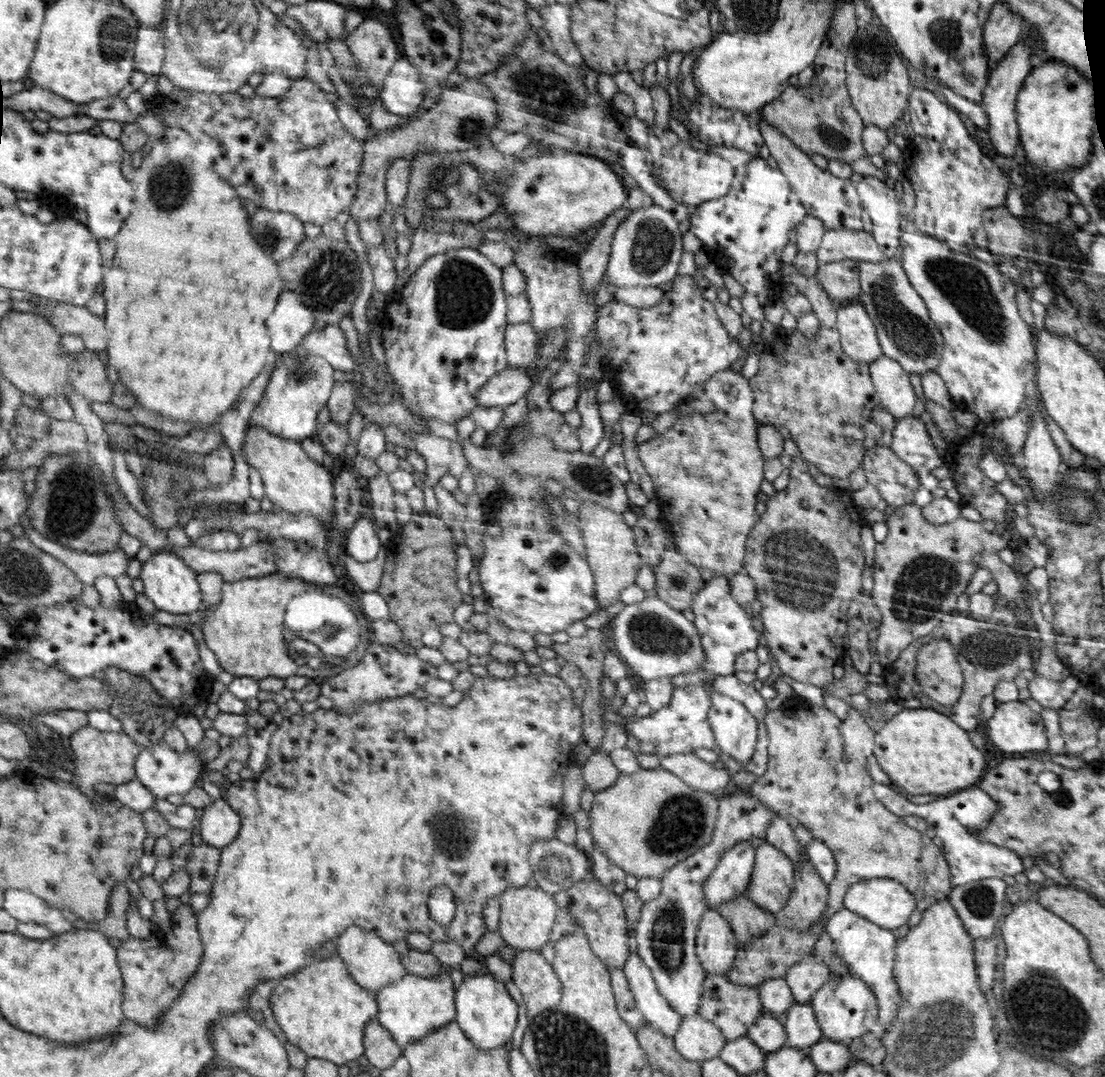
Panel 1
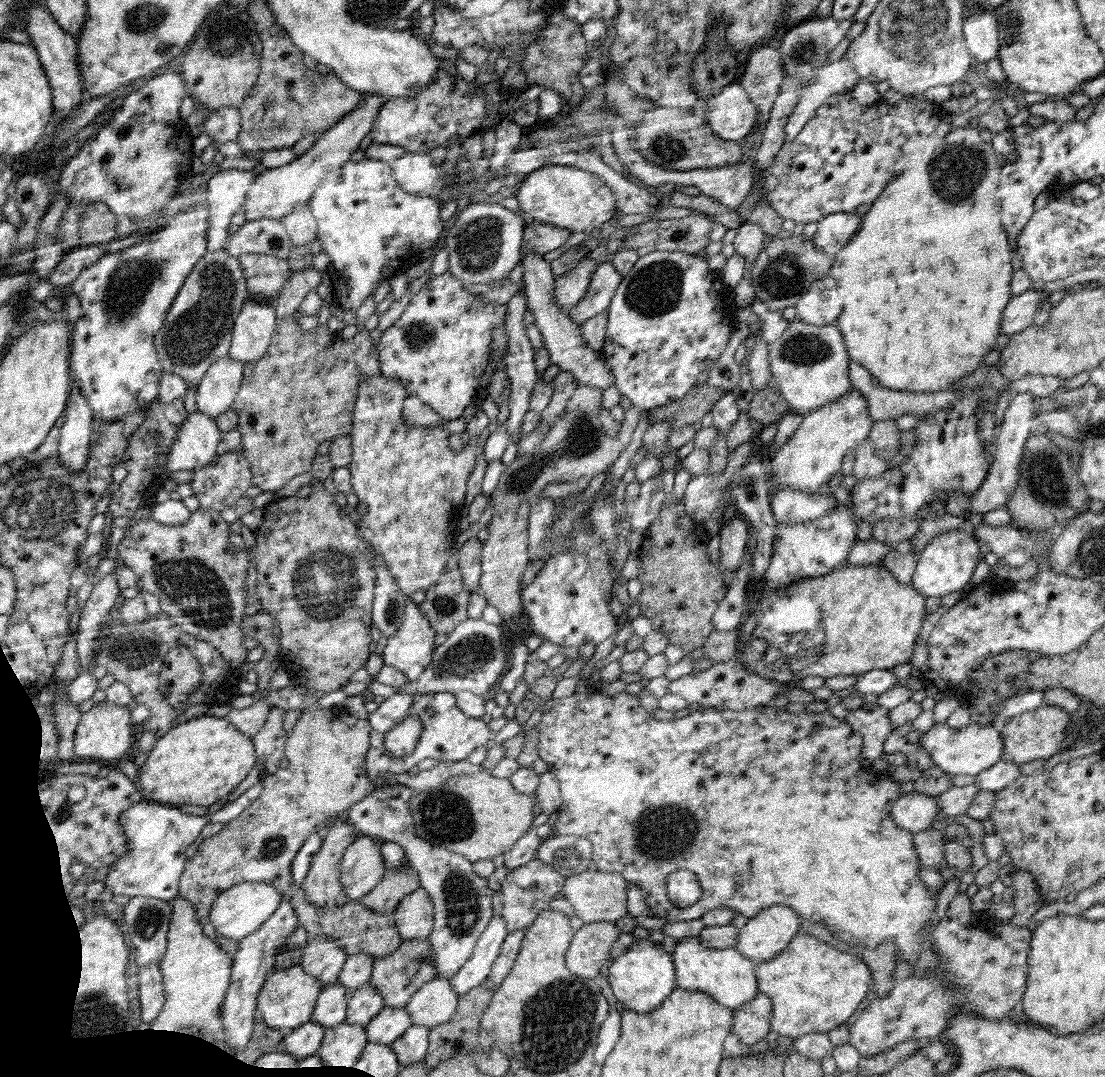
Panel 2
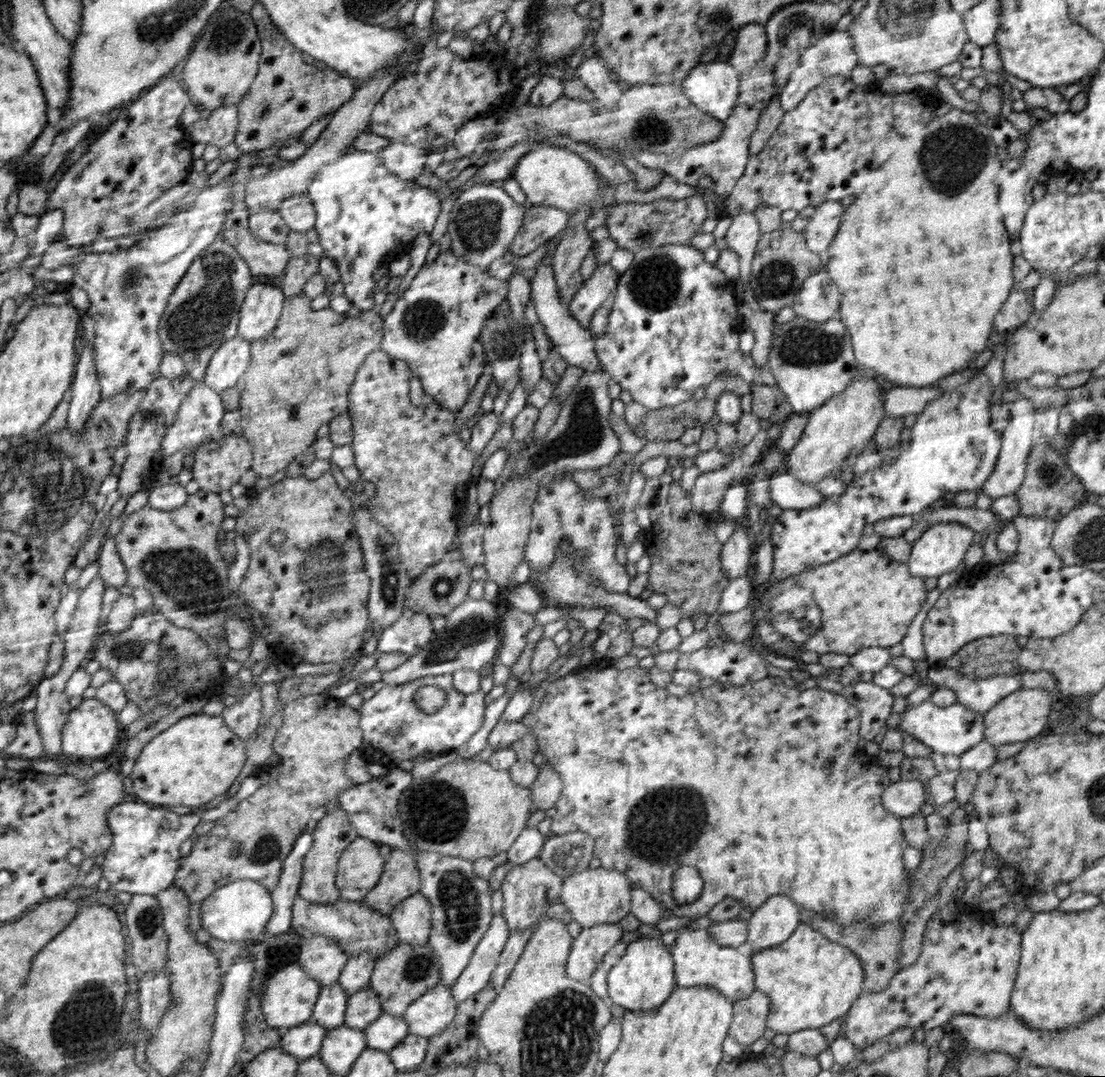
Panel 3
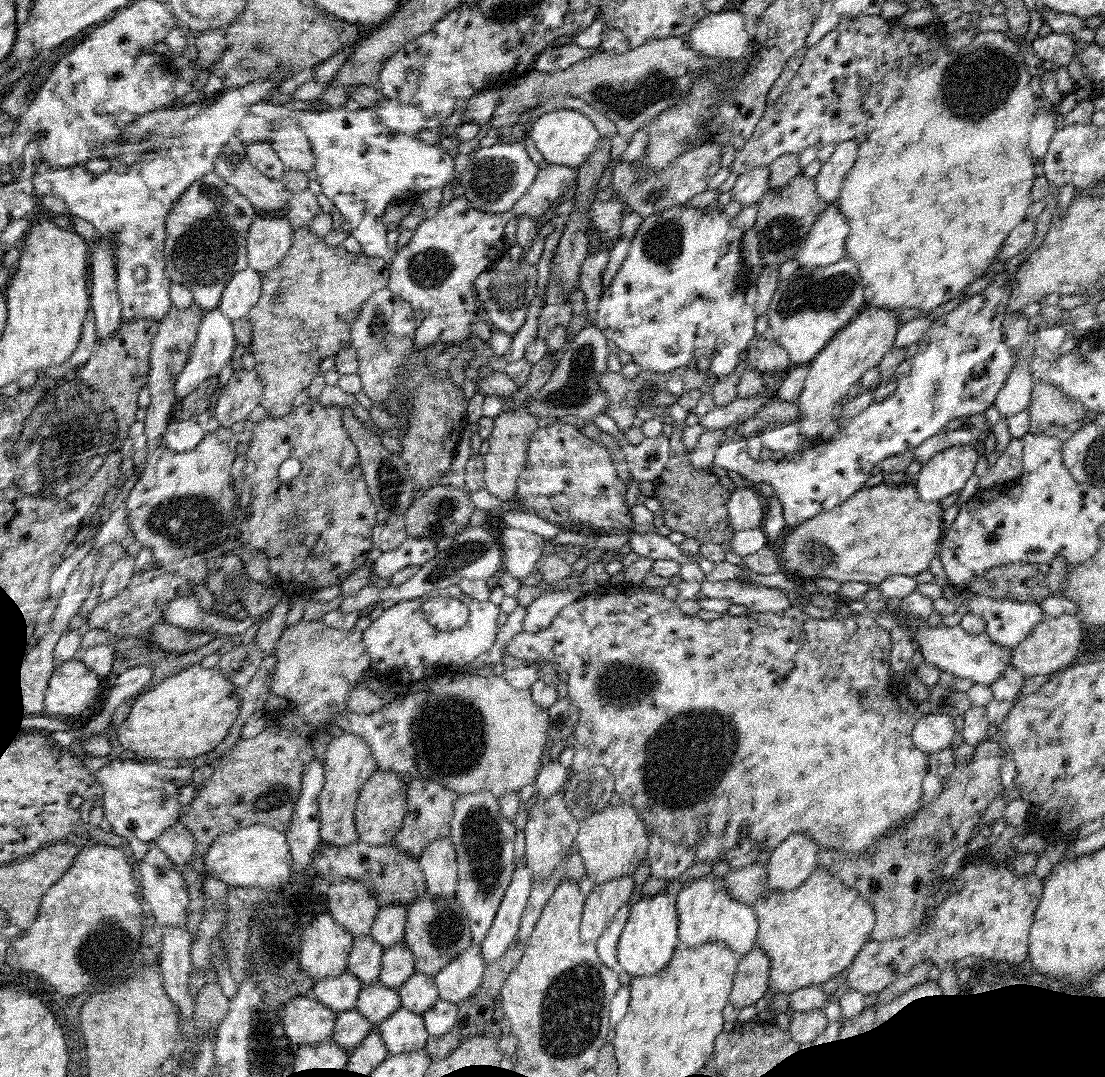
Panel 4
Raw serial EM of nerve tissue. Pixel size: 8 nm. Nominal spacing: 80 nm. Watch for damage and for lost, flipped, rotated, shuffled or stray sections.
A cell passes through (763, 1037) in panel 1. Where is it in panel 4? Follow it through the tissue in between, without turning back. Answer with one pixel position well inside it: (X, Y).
(398, 963)

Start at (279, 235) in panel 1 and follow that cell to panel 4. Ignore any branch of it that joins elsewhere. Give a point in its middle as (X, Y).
(832, 173)

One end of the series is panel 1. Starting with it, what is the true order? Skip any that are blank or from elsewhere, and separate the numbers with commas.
1, 2, 3, 4

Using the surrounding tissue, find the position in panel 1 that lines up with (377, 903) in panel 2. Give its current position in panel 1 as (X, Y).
(751, 919)

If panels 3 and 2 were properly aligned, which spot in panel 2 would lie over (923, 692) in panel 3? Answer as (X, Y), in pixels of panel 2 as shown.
(933, 711)

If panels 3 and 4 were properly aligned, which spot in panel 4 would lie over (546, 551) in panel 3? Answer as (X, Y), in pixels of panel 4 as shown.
(549, 486)

